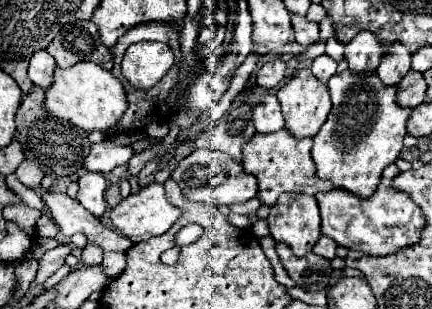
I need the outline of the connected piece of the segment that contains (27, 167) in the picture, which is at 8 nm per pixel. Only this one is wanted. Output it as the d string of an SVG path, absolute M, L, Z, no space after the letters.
M24 160L24 162L18 166L16 176L18 176L18 180L20 180L24 186L28 186L28 188L32 188L32 190L36 190L36 188L40 186L40 180L42 180L44 172L42 172L34 162Z

